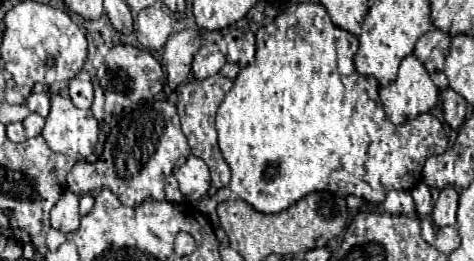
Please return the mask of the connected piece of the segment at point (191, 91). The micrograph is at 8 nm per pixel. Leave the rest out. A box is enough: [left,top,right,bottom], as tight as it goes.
[177,73,233,198]

